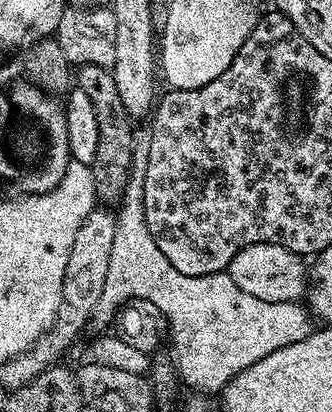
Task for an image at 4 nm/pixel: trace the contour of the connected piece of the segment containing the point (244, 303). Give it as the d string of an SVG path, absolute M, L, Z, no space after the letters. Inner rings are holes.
M137 126L133 133L135 151L130 177L116 215L117 229L108 259L107 278L87 321L86 331L92 337L101 336L113 326L115 316L128 302L150 301L166 318L181 384L202 395L216 395L232 378L260 359L280 347L309 337L314 329L313 320L299 302L272 303L248 294L236 285L229 272L190 276L169 263L156 246L144 216L144 178L151 145L152 127Z

